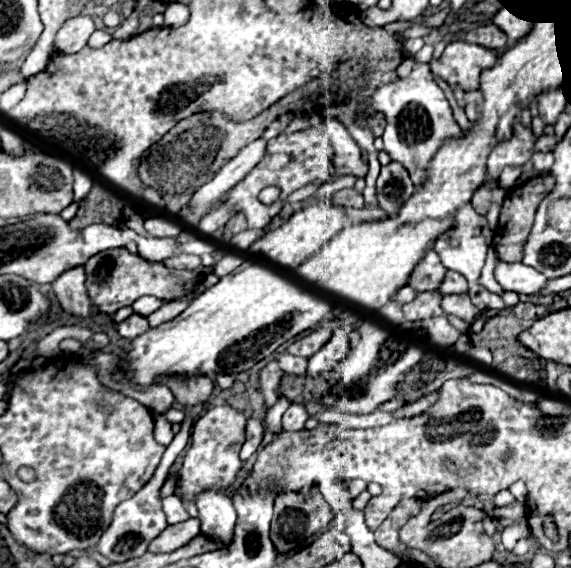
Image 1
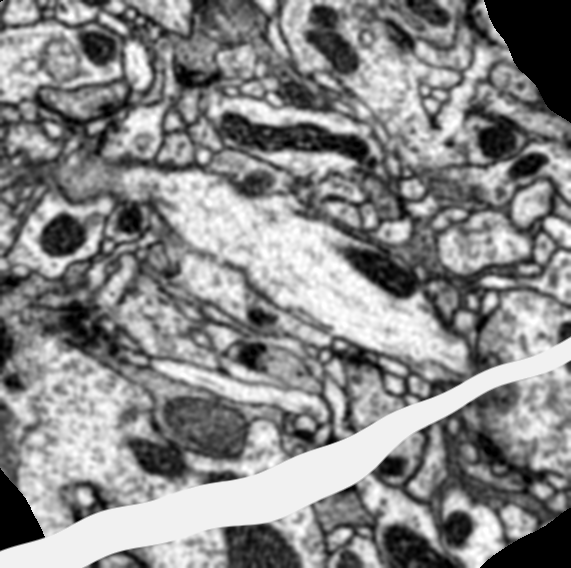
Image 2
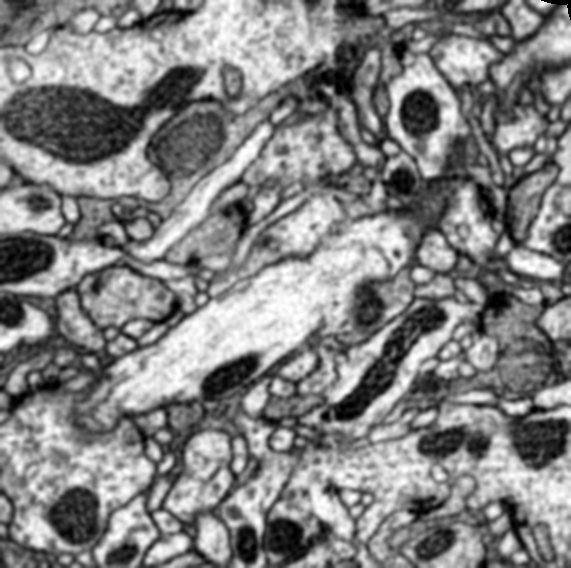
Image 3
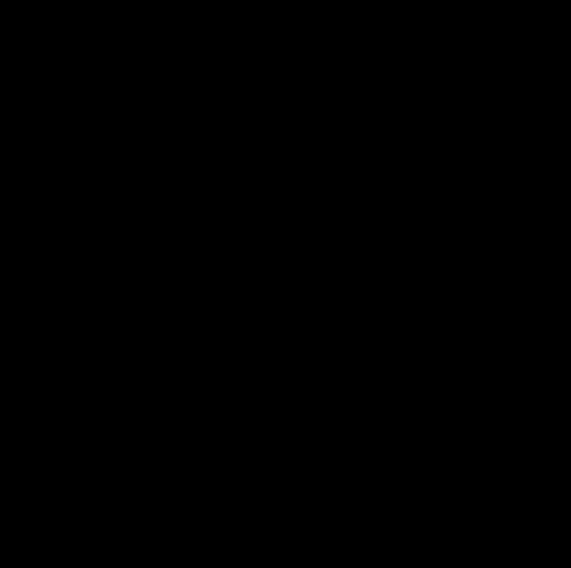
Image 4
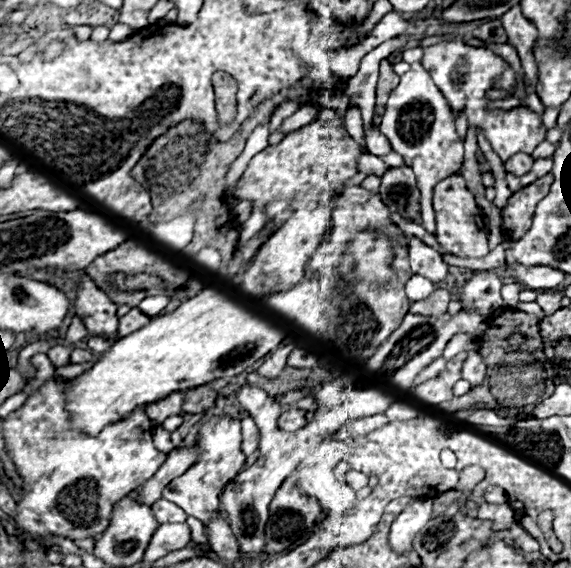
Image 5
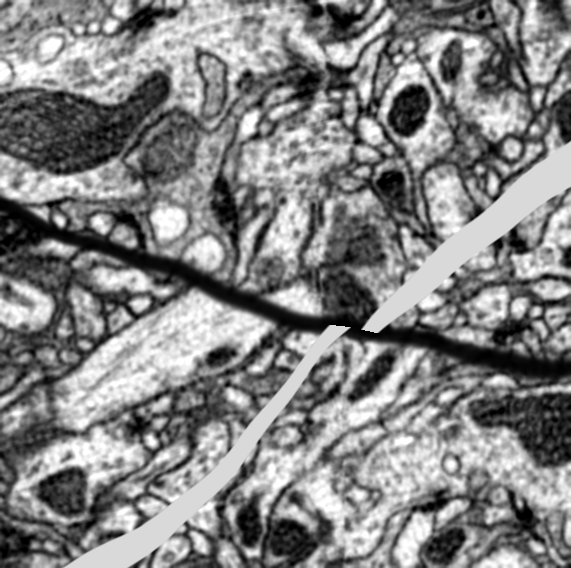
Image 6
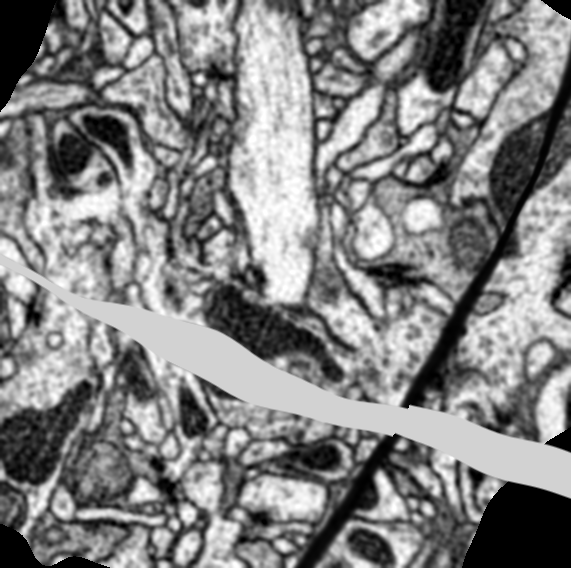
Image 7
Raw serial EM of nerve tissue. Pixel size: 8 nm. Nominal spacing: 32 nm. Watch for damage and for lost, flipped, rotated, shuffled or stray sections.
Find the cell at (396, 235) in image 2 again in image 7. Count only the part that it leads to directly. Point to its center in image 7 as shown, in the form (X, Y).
(223, 211)

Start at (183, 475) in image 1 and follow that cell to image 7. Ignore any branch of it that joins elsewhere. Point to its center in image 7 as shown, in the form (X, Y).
(140, 91)

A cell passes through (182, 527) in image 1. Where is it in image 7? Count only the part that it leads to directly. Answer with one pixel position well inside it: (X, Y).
(116, 40)

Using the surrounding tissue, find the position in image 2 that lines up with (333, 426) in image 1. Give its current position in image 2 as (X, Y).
(396, 152)

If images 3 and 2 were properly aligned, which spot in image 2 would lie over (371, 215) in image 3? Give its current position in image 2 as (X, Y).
(176, 228)

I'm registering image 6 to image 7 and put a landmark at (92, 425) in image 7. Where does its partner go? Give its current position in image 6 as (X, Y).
(502, 381)

